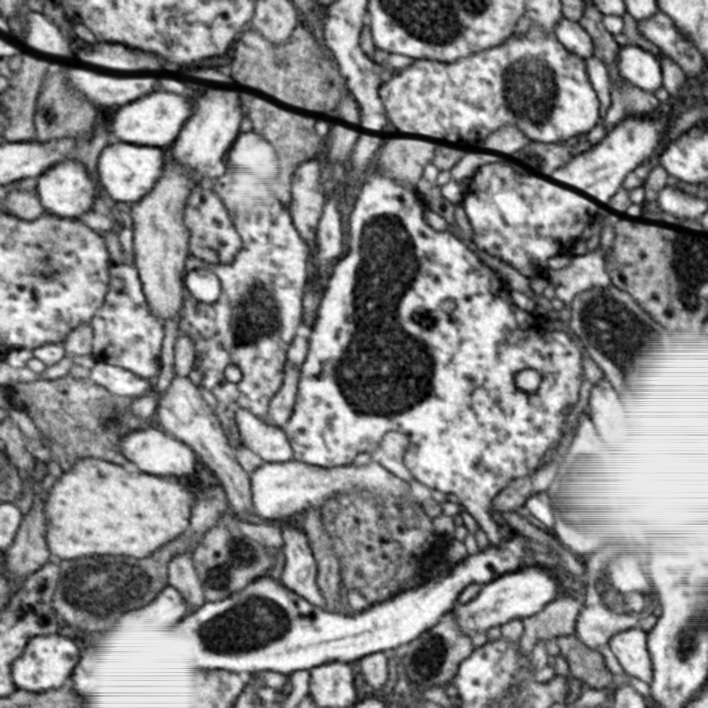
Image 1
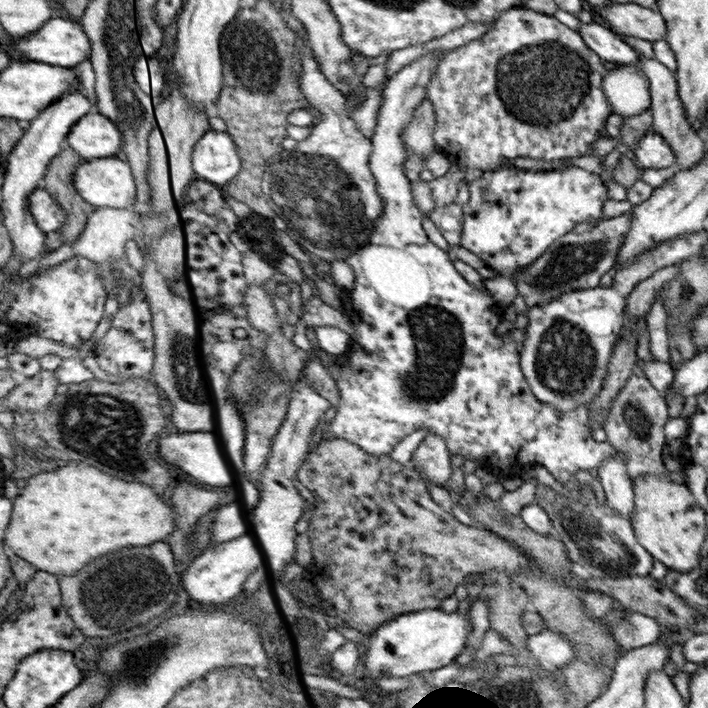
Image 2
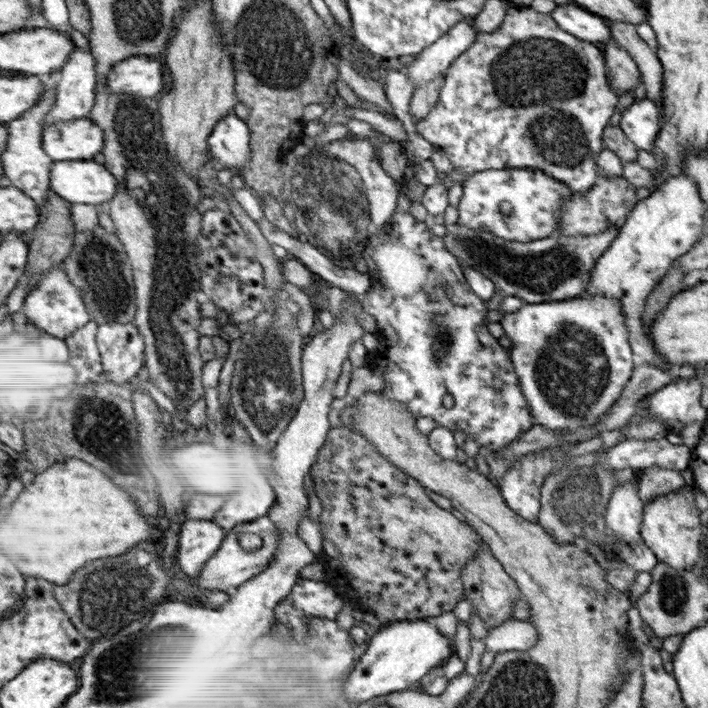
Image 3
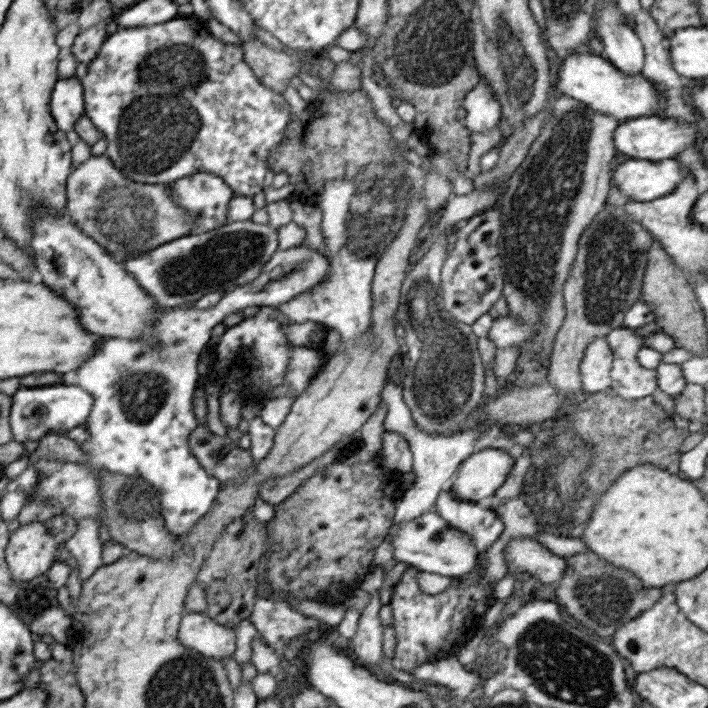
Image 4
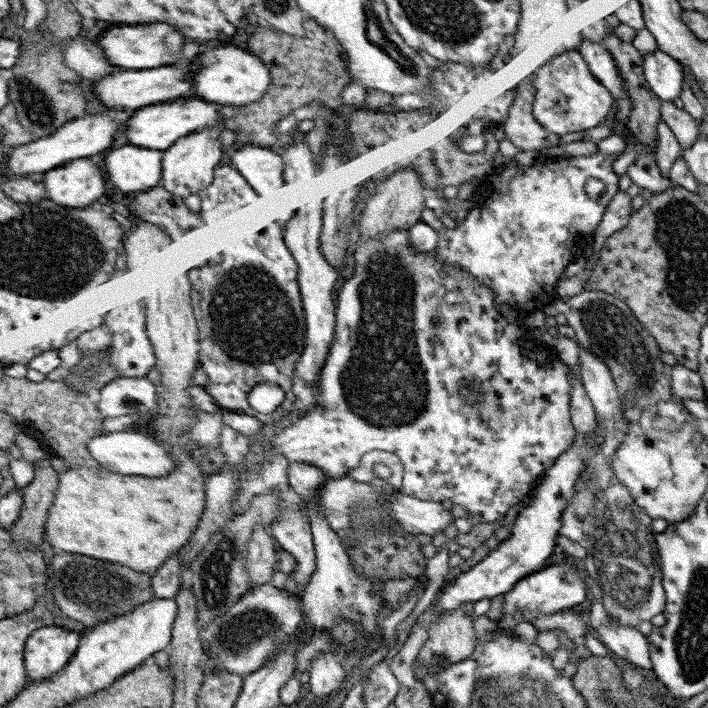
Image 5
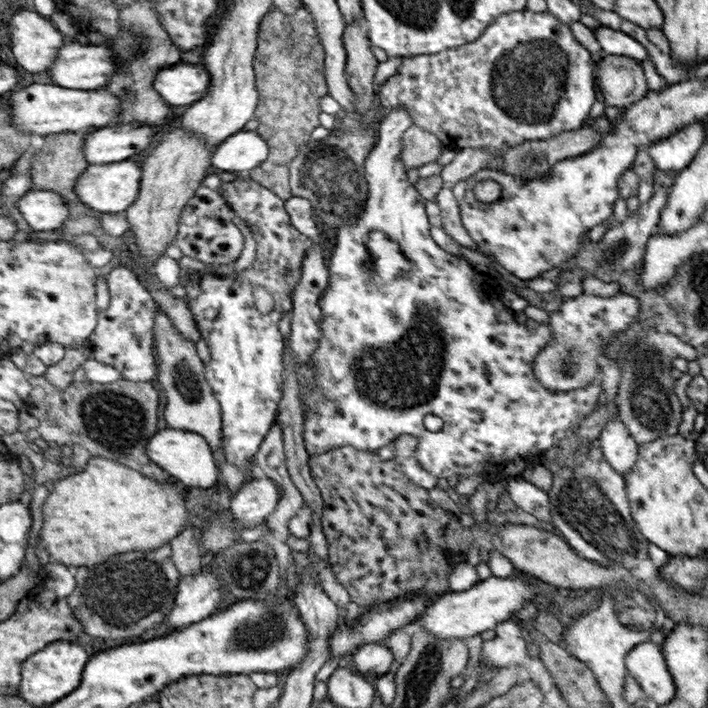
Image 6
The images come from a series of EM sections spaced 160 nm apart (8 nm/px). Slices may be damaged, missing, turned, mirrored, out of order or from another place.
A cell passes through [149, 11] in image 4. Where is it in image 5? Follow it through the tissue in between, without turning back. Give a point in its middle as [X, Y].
[663, 73]

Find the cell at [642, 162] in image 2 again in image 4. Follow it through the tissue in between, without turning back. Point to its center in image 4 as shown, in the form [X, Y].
[65, 105]

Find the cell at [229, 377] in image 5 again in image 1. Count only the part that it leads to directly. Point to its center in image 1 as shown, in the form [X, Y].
[253, 325]

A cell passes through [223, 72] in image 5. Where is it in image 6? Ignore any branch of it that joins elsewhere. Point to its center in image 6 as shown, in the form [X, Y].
[185, 84]

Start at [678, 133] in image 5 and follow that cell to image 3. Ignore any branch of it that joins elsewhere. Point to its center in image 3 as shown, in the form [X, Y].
[623, 73]

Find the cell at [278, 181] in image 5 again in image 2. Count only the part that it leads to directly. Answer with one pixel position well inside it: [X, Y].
[218, 159]

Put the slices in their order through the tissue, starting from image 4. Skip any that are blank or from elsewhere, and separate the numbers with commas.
4, 3, 2, 6, 1, 5

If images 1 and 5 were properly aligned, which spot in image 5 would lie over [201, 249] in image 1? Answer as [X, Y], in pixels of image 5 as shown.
[202, 269]

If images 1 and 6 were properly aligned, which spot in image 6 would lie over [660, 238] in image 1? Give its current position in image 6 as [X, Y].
[664, 259]

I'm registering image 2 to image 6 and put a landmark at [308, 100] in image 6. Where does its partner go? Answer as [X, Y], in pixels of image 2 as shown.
[281, 112]

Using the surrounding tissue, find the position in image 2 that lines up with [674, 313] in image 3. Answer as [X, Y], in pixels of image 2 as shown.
[662, 315]

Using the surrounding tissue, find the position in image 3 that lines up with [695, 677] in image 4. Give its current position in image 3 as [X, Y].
[12, 677]

